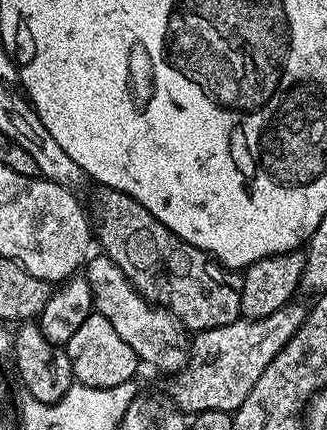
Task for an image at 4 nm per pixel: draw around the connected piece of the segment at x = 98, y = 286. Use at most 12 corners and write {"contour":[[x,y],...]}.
{"contour":[[109,257],[85,275],[94,311],[144,365],[187,366],[189,336]]}

